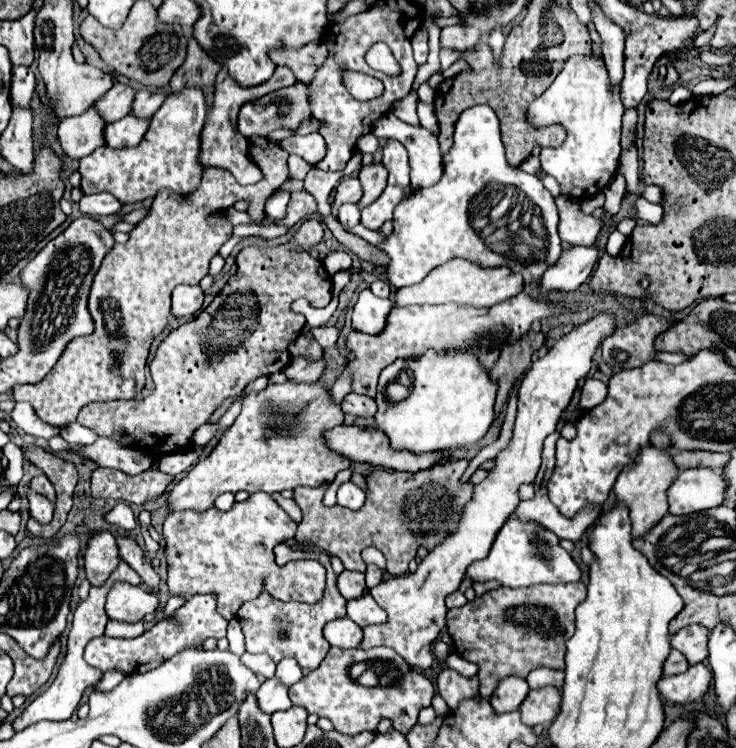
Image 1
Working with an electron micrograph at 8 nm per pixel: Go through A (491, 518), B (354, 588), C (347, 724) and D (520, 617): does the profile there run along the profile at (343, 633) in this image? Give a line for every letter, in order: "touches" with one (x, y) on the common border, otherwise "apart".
A: touches (361, 638)
B: apart
C: touches (345, 648)
D: apart

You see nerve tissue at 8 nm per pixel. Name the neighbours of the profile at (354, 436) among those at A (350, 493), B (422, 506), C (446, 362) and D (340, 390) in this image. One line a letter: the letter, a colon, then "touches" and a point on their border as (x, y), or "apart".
A: apart
B: touches (421, 469)
C: touches (407, 450)
D: apart

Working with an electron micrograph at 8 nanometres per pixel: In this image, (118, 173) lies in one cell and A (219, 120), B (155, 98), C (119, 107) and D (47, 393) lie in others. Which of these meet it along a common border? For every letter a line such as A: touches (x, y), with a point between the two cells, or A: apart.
A: touches (200, 140)
B: touches (160, 105)
C: apart
D: touches (183, 194)

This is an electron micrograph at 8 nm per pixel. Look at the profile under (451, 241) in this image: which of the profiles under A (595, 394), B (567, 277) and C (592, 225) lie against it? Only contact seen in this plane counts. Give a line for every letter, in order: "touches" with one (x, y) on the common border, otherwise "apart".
A: apart
B: touches (553, 264)
C: touches (558, 219)

